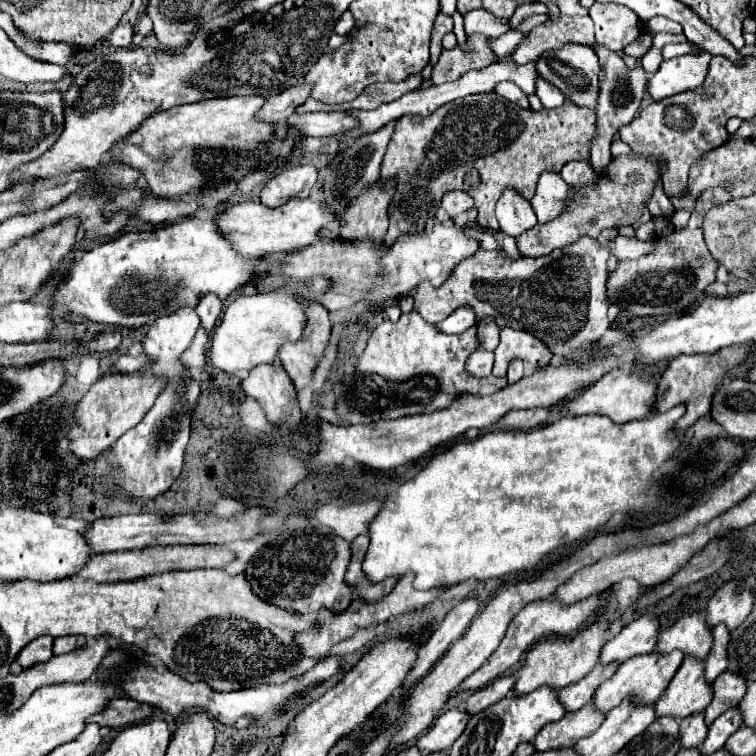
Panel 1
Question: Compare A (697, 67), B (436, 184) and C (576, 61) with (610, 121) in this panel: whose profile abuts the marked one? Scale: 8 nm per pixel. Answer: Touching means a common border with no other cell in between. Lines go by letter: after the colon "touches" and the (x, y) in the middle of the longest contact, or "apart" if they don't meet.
A: touches (647, 83)
B: touches (593, 135)
C: touches (598, 76)

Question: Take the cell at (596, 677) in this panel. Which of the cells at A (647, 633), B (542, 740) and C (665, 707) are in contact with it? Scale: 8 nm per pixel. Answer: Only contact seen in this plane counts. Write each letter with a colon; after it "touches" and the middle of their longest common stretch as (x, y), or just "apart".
A: touches (609, 663)
B: touches (579, 709)
C: apart

